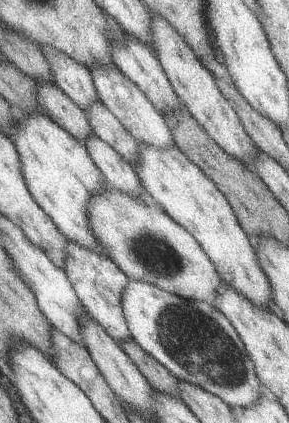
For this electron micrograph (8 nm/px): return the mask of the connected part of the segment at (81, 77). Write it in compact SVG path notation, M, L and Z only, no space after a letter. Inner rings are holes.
M53 47L41 50L51 67L52 80L77 106L83 110L98 100L98 94L90 70L69 55Z

